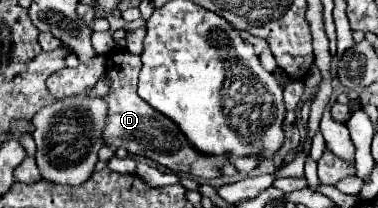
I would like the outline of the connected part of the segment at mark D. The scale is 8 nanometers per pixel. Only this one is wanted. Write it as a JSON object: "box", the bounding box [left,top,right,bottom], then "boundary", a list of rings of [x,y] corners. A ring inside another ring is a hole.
{"box":[103,50,229,180],"boundary":[[[125,50],[113,54],[107,64],[107,76],[111,80],[111,92],[105,96],[109,104],[109,118],[107,118],[107,130],[103,132],[105,144],[111,148],[127,148],[131,154],[139,154],[145,158],[151,158],[153,162],[169,168],[171,172],[191,174],[197,178],[213,180],[219,178],[219,166],[227,162],[229,158],[203,158],[203,154],[195,154],[191,150],[191,144],[183,134],[179,134],[179,128],[169,120],[163,118],[157,110],[151,110],[147,102],[143,102],[137,94],[137,76],[141,70],[141,58],[127,54]]]}

